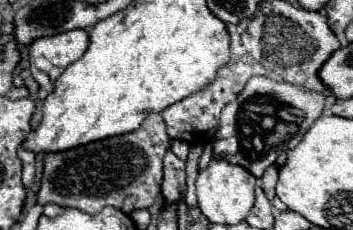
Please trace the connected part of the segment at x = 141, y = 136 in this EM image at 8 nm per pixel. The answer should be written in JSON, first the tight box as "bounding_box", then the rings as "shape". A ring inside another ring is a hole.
{"bounding_box":[37,112,171,214],"shape":[[[151,112],[141,128],[113,136],[107,140],[91,142],[67,152],[45,154],[45,170],[37,194],[39,204],[59,204],[97,214],[103,206],[115,206],[125,214],[139,208],[149,208],[159,192],[163,180],[163,156],[171,146],[161,114]]]}

